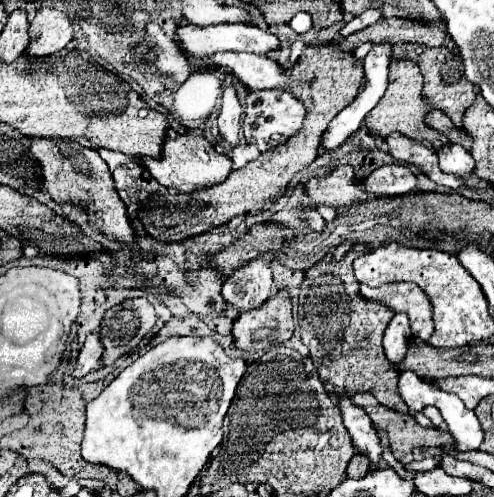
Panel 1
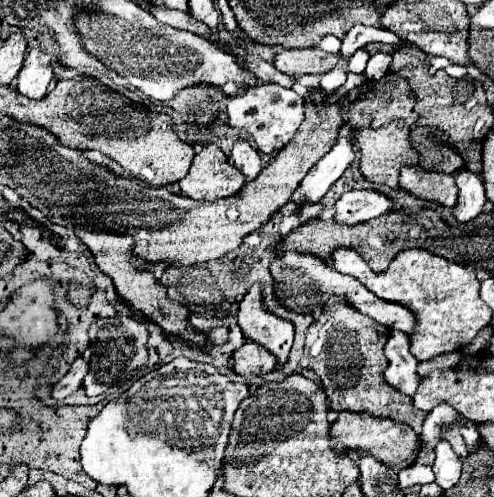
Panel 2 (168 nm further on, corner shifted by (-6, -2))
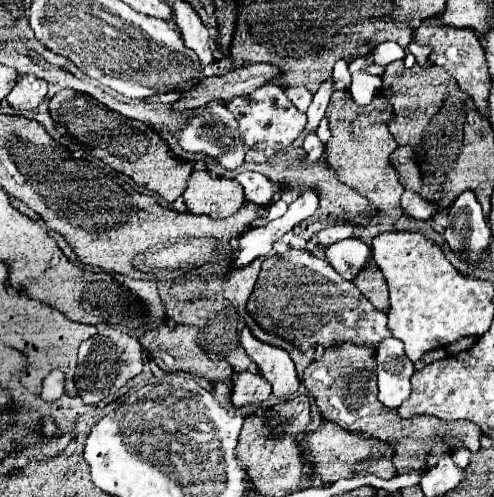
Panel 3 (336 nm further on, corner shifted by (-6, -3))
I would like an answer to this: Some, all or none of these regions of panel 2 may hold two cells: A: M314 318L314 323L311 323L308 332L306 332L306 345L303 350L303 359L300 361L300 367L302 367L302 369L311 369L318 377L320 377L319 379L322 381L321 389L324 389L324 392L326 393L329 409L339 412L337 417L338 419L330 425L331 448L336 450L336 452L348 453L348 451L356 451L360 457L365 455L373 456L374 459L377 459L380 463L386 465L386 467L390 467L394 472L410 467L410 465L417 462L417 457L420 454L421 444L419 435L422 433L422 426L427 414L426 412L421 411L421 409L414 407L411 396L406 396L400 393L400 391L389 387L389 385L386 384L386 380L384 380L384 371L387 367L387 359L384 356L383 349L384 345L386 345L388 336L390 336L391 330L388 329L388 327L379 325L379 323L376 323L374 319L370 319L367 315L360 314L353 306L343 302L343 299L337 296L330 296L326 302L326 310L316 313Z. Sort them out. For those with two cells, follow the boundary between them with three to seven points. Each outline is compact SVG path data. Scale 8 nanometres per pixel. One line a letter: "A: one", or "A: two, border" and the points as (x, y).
A: two, border (339, 412), (350, 410), (390, 418), (407, 424), (418, 435)

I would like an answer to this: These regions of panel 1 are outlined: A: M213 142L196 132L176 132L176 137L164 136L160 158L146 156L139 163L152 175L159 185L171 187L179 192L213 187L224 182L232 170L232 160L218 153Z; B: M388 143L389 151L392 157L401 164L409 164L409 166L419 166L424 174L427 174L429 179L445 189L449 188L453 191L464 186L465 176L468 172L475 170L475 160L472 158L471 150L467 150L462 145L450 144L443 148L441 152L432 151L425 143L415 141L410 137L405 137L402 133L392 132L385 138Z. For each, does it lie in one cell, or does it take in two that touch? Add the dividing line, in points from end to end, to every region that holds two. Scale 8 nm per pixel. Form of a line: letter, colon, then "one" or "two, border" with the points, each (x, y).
A: one
B: two, border (437, 152), (439, 168), (446, 173), (452, 173), (463, 178)

